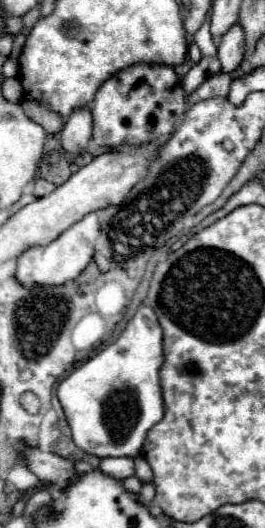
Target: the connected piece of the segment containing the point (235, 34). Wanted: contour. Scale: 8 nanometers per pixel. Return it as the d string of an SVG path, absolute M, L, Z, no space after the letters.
M233 24L219 42L219 62L223 72L233 72L245 54L245 34L241 24Z

